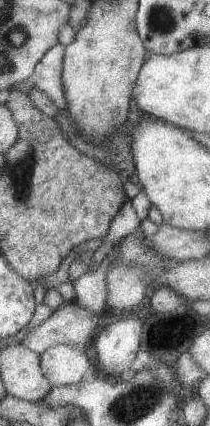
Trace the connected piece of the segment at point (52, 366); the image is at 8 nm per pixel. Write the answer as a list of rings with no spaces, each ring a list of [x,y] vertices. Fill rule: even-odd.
[[[55,345],[40,355],[40,371],[52,387],[78,383],[92,362],[89,348]]]

